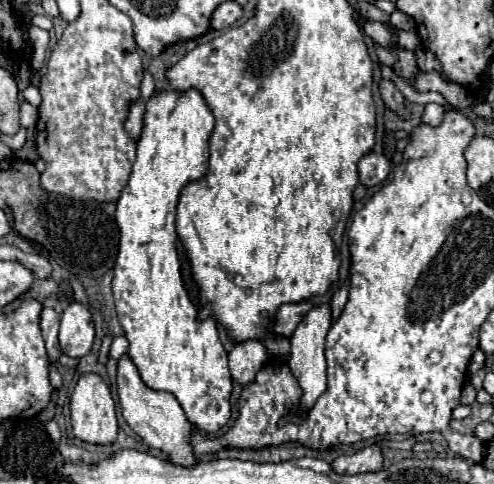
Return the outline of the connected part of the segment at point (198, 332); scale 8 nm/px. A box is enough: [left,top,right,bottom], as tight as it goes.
[113,90,231,432]

